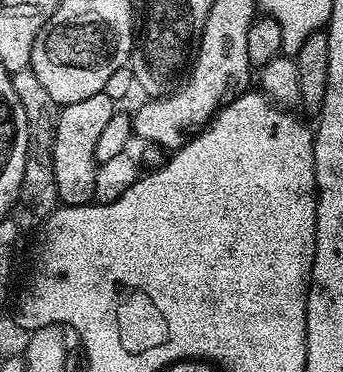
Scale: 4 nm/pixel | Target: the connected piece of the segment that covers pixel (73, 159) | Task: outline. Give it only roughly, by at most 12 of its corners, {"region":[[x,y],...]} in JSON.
{"region":[[105,91],[58,111],[62,205],[94,199],[95,148],[114,111]]}

